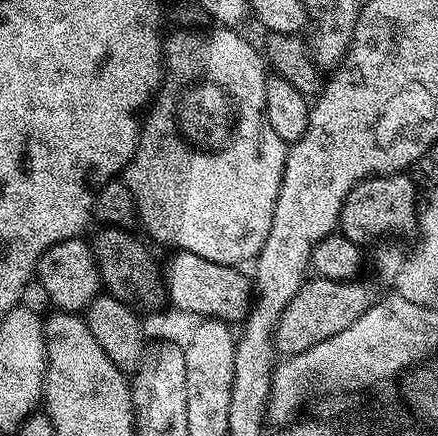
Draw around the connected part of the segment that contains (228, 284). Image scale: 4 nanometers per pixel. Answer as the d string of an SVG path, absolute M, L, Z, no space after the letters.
M178 250L172 251L167 268L162 269L163 286L170 307L177 311L189 311L200 318L214 318L226 322L242 322L251 311L253 280L238 267L209 262L209 258L197 258Z

